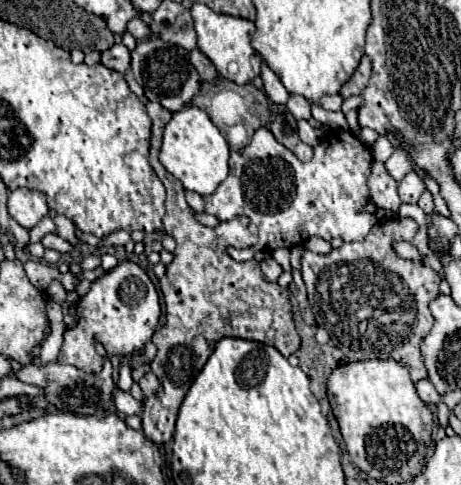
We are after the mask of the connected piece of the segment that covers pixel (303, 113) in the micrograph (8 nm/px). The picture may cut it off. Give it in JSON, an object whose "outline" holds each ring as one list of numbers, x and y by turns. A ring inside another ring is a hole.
{"outline":[[290,95,286,109,296,117,296,119,310,119,310,103,306,103,306,99,302,99,302,95]]}

